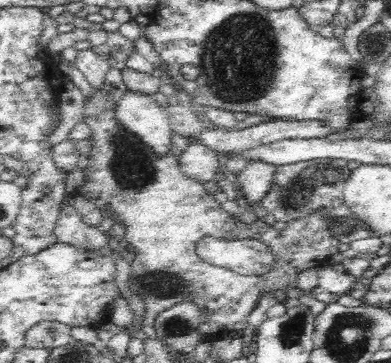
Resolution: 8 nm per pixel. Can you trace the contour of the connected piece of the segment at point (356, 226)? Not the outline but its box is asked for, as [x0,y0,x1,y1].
[263,158,371,243]

